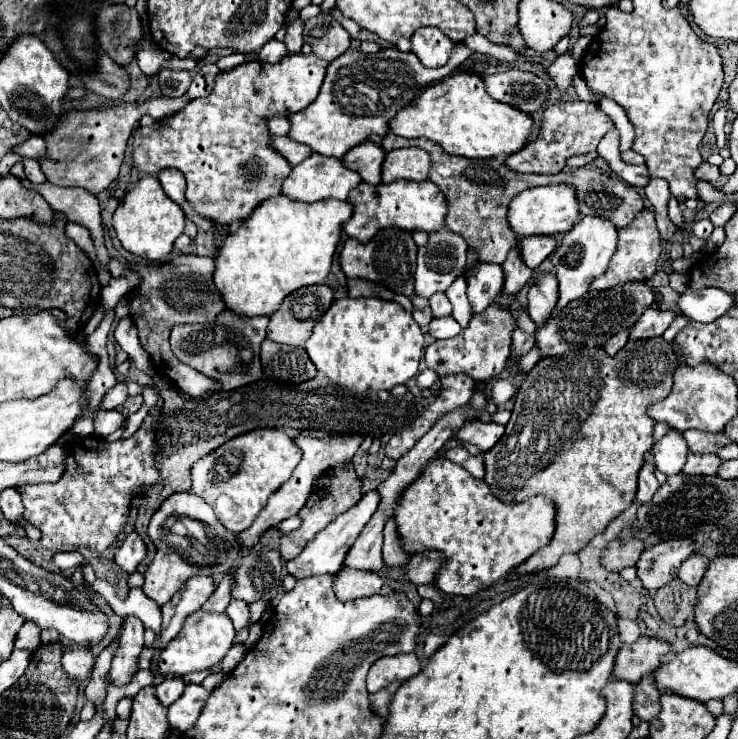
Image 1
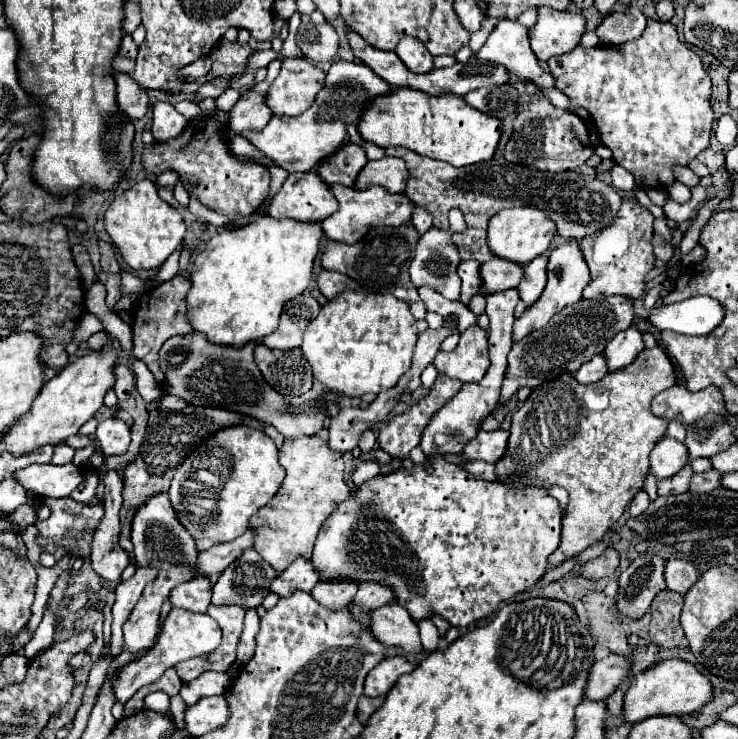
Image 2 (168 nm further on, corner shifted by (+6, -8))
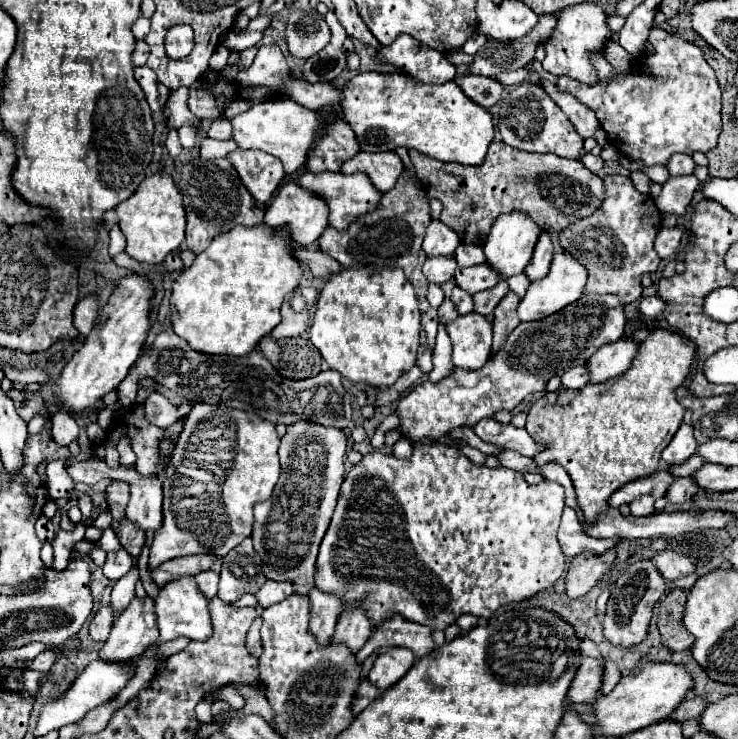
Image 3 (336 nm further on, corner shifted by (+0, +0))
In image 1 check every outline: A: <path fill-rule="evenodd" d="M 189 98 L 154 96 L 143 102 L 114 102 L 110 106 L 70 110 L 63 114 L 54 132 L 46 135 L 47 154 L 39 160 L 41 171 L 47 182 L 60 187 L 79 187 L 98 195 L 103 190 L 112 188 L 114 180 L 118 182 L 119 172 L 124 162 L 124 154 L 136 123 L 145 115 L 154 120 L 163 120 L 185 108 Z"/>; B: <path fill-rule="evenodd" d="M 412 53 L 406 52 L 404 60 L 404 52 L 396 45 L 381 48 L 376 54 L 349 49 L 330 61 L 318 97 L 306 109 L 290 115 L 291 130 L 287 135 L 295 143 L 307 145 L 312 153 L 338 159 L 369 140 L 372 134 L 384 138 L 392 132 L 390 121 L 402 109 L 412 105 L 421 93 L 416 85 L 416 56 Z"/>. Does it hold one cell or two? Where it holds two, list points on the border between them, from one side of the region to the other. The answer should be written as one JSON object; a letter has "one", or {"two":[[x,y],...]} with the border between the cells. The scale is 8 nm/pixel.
{"A":"one","B":"one"}

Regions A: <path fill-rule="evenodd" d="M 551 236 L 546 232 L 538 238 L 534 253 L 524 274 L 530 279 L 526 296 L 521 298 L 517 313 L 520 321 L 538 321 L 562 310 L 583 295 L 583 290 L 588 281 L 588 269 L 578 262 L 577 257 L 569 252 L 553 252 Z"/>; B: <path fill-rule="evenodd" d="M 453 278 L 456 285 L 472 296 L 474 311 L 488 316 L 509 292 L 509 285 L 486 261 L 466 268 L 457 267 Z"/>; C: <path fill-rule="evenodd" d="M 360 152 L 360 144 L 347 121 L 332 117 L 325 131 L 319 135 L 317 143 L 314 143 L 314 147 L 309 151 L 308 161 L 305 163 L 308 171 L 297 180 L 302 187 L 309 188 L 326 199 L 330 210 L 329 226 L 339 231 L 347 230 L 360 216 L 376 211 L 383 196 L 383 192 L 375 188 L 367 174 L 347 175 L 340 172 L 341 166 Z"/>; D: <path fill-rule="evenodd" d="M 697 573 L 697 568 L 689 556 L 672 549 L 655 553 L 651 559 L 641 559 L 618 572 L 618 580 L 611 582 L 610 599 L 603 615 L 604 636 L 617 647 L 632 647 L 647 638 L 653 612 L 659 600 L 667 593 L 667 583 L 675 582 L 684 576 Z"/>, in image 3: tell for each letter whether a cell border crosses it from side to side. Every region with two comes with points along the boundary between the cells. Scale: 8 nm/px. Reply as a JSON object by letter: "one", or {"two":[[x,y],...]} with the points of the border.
{"A":{"two":[[554,253],[551,257],[548,271],[540,279],[531,283]]},"B":{"two":[[503,279],[492,287],[471,294]]},"C":{"two":[[308,171],[318,172],[326,170],[339,172]]},"D":{"two":[[651,558],[651,561],[667,582]]}}

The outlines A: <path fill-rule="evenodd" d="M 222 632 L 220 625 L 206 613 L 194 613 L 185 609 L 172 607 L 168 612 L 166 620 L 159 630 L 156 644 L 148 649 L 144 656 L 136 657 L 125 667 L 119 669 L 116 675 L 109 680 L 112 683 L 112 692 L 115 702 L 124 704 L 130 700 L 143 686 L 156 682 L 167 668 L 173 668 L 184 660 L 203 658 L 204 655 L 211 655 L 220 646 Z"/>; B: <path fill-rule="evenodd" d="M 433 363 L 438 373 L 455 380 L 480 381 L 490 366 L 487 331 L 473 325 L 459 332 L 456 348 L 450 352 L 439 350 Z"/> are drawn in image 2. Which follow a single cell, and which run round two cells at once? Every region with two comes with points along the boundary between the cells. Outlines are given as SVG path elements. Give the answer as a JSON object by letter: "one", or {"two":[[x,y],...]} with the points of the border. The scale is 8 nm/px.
{"A":"one","B":"one"}

